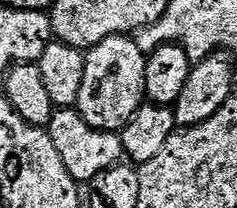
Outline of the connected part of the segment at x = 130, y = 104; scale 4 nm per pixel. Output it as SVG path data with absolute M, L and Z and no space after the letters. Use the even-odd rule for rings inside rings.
M127 34L110 36L86 49L83 57L83 73L81 74L81 88L77 105L77 111L83 117L84 123L90 128L100 128L102 132L118 133L122 130L129 122L129 118L133 118L135 111L144 103L143 86L146 65L147 56L139 48L138 39Z

